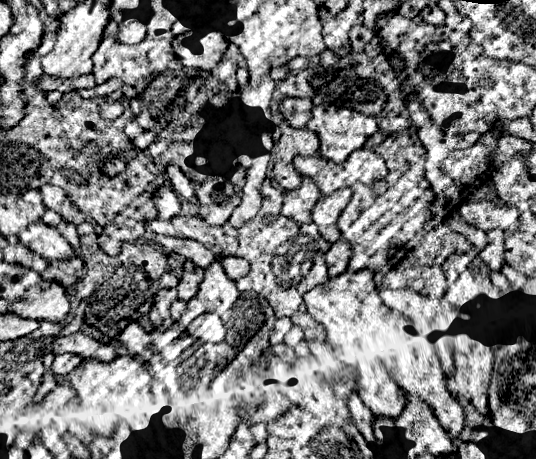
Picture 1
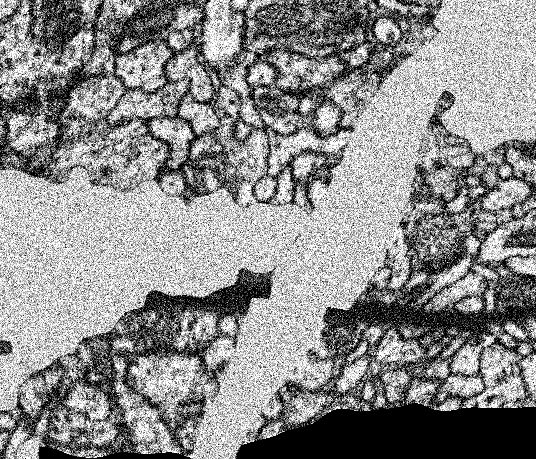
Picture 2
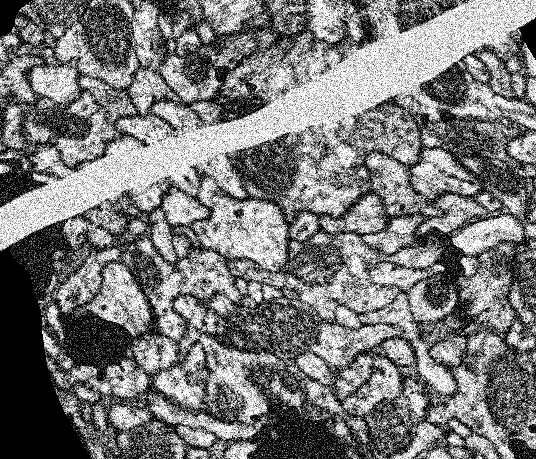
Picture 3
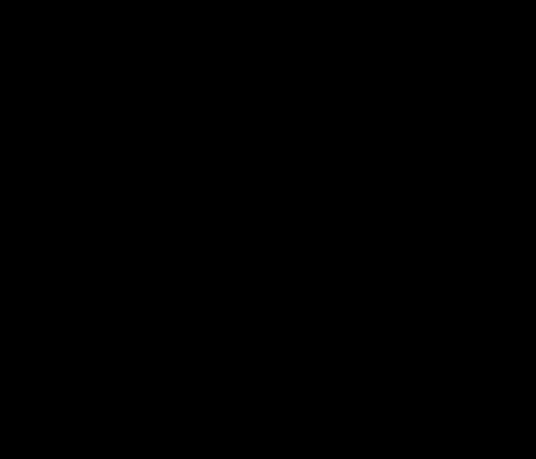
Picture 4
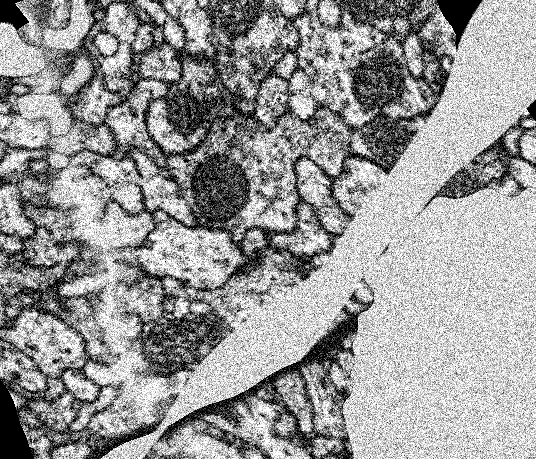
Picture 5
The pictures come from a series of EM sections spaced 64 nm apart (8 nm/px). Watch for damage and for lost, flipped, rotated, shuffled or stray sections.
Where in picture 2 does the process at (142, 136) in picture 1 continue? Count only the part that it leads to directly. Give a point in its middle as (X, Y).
(356, 57)

